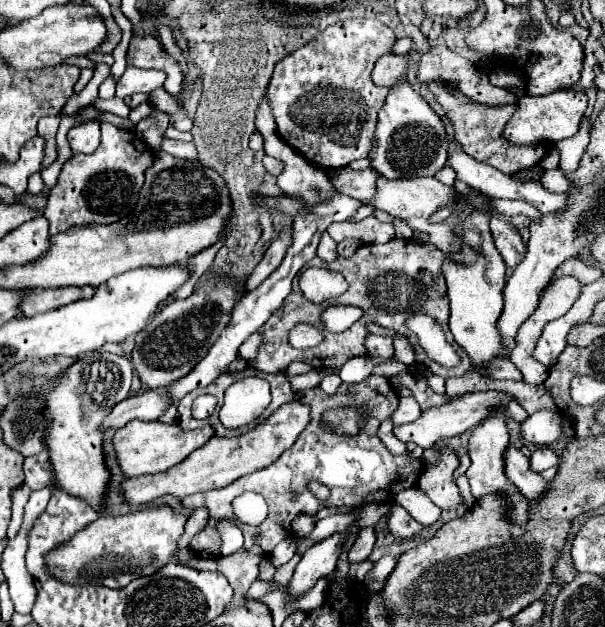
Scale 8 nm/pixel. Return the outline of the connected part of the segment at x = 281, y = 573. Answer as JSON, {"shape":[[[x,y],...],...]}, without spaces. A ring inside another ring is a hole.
{"shape":[[[295,554],[289,562],[277,568],[274,574],[274,580],[282,584],[282,586],[287,587],[294,573],[294,568],[296,567],[299,561],[300,555]]]}

